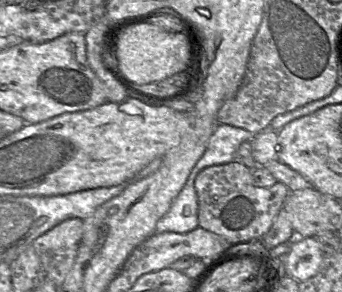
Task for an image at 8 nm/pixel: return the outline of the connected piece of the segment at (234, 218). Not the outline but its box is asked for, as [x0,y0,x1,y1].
[194,161,290,245]

